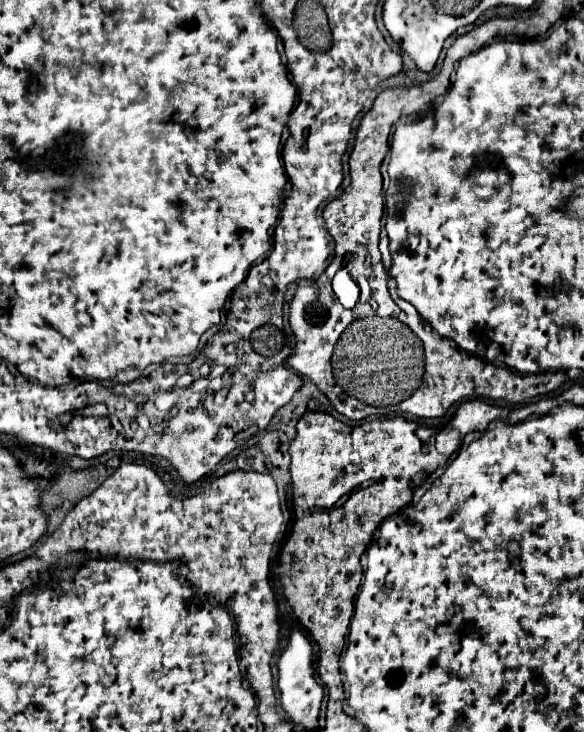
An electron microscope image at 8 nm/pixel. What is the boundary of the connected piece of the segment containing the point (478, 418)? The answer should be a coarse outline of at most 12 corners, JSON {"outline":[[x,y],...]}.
{"outline":[[465,400],[447,428],[461,436],[483,432],[505,410],[481,400]]}

